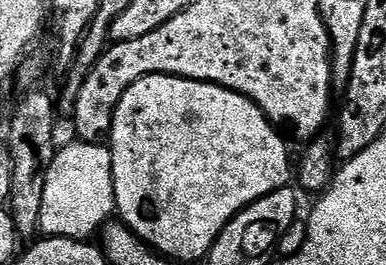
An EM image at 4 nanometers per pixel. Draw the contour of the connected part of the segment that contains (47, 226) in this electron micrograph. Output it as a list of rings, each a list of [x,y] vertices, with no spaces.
[[[82,139],[76,142],[76,145],[67,145],[64,149],[62,146],[47,169],[39,220],[39,233],[44,238],[87,239],[90,233],[98,234],[116,216],[110,148],[103,143]]]

